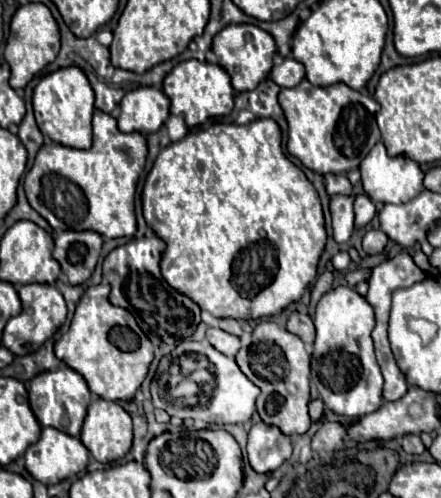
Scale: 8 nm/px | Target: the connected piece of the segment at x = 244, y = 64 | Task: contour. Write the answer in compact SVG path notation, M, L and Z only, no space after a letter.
M228 25L214 37L212 51L218 57L218 65L230 75L232 87L236 91L252 91L270 73L276 43L266 31L256 25Z

